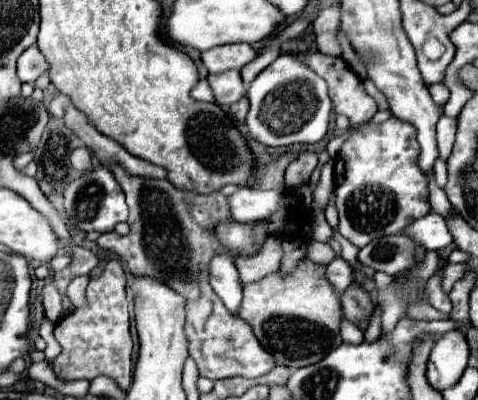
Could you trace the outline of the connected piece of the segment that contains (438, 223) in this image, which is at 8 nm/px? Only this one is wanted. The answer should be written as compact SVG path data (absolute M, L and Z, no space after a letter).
M430 212L424 218L418 218L412 226L406 228L406 234L414 242L422 244L426 250L440 250L454 242L446 220L436 212Z

